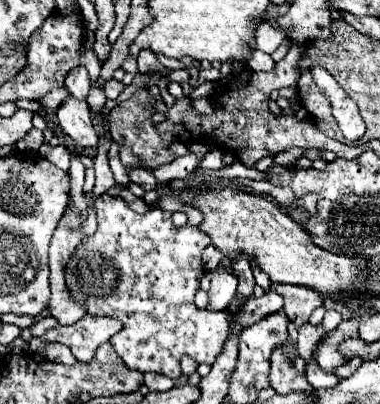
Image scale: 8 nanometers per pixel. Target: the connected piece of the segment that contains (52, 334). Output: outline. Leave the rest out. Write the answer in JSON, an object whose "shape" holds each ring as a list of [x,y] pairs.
{"shape":[[[86,315],[82,321],[74,323],[74,325],[58,325],[48,329],[44,335],[40,337],[32,337],[30,341],[30,353],[44,357],[46,345],[48,343],[64,343],[70,347],[70,351],[74,353],[74,357],[82,363],[90,363],[94,359],[96,349],[102,343],[108,343],[108,339],[118,333],[122,329],[122,323],[118,319],[110,319],[110,317],[90,317]]]}

